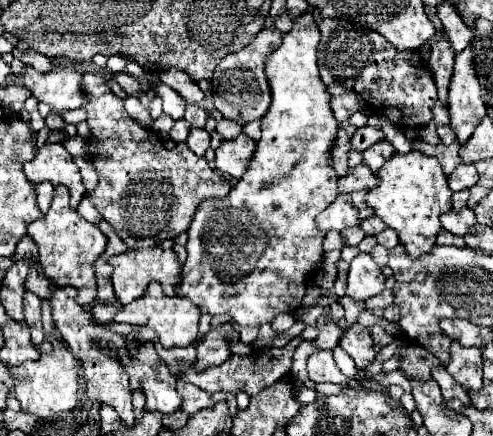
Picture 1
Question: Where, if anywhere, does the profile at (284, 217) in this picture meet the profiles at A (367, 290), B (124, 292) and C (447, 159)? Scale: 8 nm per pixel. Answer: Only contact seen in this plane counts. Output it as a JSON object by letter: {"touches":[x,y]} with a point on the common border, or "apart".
{"A":"apart","B":{"touches":[180,275]},"C":"apart"}

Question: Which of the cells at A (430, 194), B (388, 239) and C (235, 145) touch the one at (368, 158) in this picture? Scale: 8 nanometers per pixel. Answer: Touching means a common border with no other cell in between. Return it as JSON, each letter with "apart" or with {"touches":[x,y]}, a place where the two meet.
{"A":{"touches":[385,161]},"B":"apart","C":"apart"}

